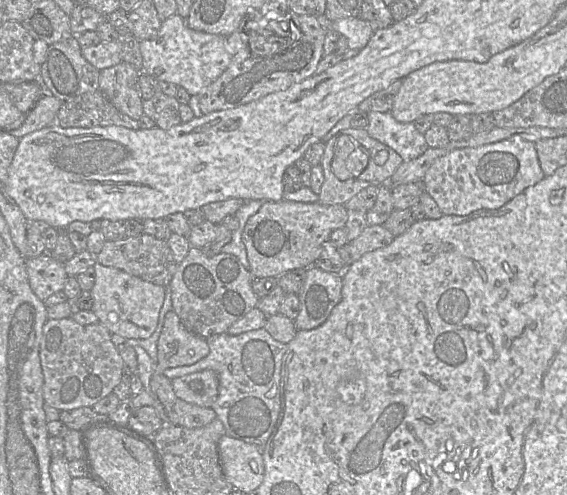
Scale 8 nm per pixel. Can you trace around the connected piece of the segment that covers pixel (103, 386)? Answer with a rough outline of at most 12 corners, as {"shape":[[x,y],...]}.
{"shape":[[47,320],[44,403],[92,408],[123,376],[100,323]]}

